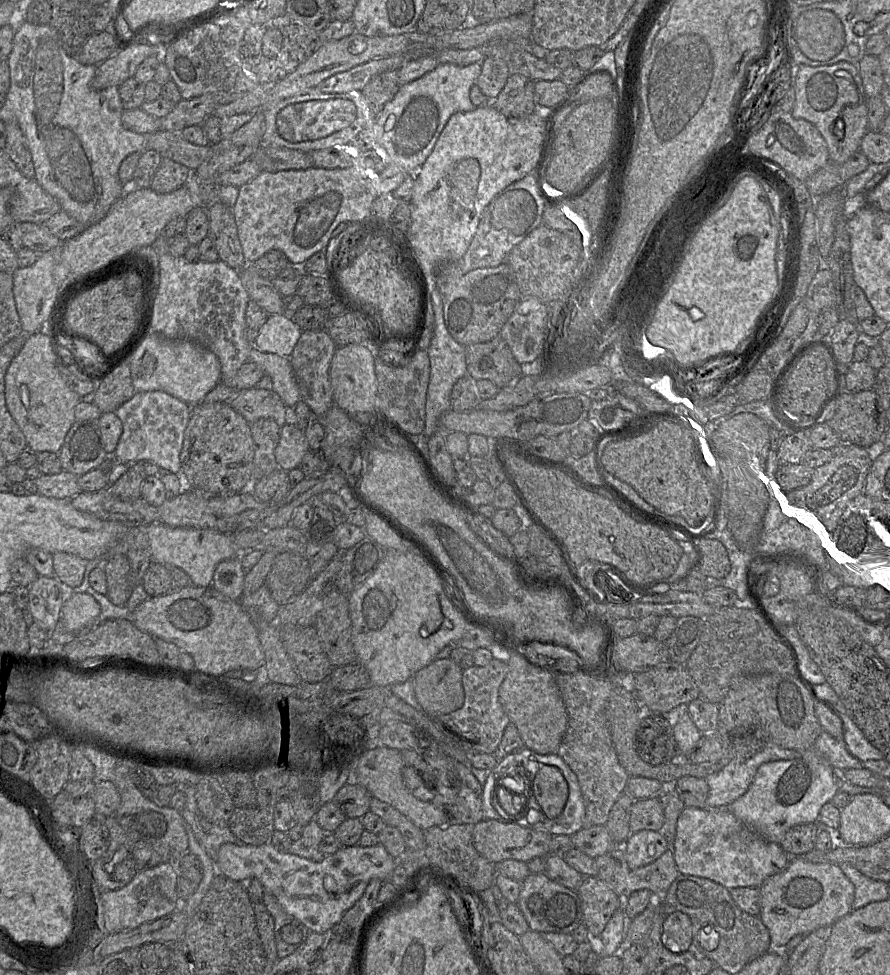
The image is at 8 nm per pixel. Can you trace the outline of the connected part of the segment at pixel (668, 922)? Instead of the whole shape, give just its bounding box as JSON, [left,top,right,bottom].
[662,912,693,953]

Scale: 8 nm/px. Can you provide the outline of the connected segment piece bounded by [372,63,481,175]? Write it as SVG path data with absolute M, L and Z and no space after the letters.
M440 63L421 78L399 87L395 97L372 126L376 143L384 150L384 156L391 166L415 175L432 152L450 117L476 109L469 94L480 74L480 63L467 66Z

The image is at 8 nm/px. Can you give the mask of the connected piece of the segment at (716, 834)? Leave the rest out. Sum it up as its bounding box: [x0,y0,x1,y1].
[674,807,790,889]

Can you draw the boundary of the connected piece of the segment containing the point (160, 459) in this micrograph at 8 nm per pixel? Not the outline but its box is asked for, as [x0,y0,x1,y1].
[113,391,191,474]

